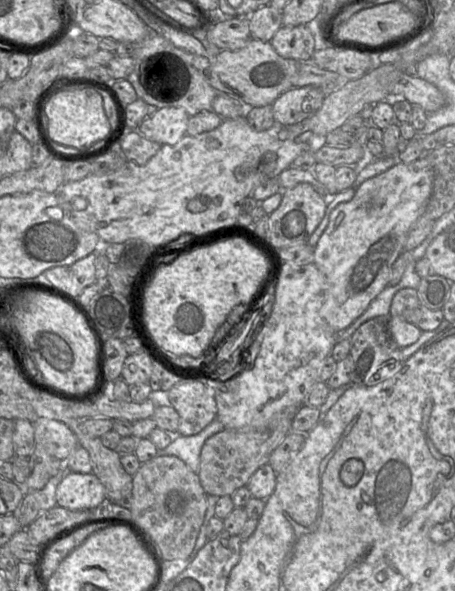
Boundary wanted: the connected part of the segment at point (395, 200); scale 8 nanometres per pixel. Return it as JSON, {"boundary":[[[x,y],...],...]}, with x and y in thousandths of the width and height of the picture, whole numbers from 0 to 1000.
{"boundary":[[[936,261],[905,276],[875,272],[846,291],[796,310],[769,340],[747,343],[727,359],[721,381],[690,420],[688,445],[716,475],[701,533],[736,563],[765,555],[853,484],[862,450],[888,426],[897,389],[934,362],[952,303],[954,291]]]}

